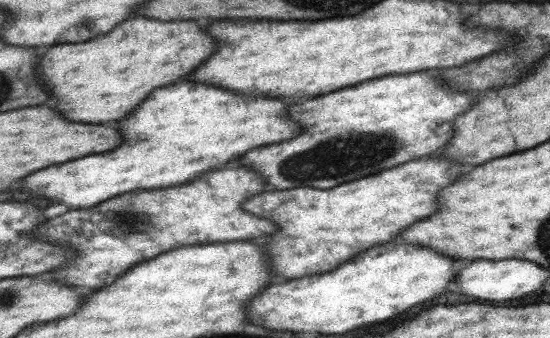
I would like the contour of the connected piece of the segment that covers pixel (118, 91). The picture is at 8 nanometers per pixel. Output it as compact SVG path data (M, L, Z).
M125 19L121 27L115 27L107 35L101 35L93 41L75 43L75 45L55 45L49 47L43 57L37 61L37 73L43 85L57 99L57 111L69 121L81 123L105 123L117 121L129 115L153 89L175 83L177 79L189 75L197 69L207 55L215 51L215 41L195 23L195 21L157 21L157 19Z

